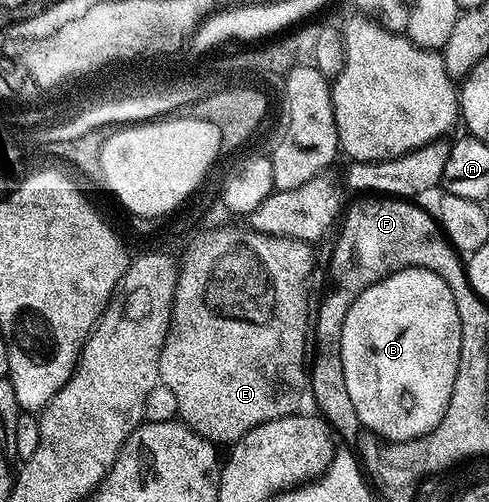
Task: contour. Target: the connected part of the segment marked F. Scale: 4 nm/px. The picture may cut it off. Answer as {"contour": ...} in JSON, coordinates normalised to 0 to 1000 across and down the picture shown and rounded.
{"contour":[[[748,386],[738,394],[724,394],[718,406],[714,400],[695,438],[699,472],[685,482],[683,504],[675,510],[675,576],[661,586],[658,600],[646,606],[646,620],[638,629],[638,707],[630,717],[630,781],[638,797],[642,789],[642,805],[650,811],[644,813],[648,827],[675,847],[695,876],[695,867],[699,867],[699,876],[708,882],[701,886],[708,888],[722,888],[744,861],[736,833],[728,825],[728,809],[720,809],[720,793],[712,793],[712,767],[703,761],[703,721],[699,719],[703,633],[712,633],[712,618],[720,618],[720,602],[728,602],[728,594],[736,594],[736,586],[744,586],[753,570],[777,562],[787,550],[800,550],[836,534],[883,538],[883,546],[908,554],[908,562],[916,562],[916,578],[937,582],[937,590],[961,590],[965,578],[953,552],[947,512],[920,488],[894,436],[881,424],[877,430],[855,406],[861,404],[840,402],[830,394]]]}

